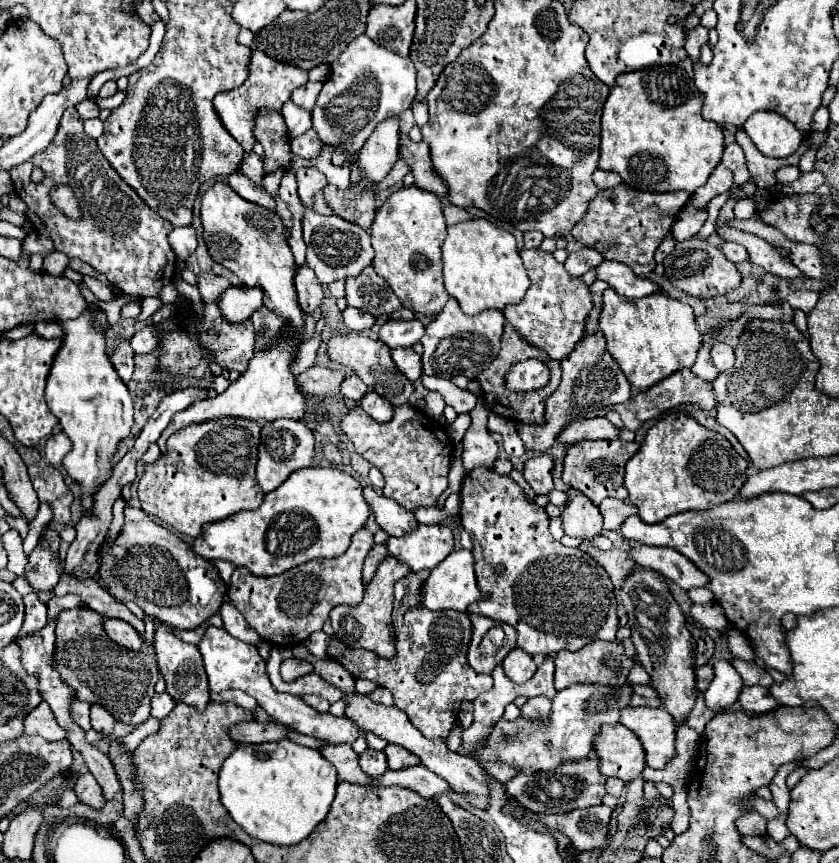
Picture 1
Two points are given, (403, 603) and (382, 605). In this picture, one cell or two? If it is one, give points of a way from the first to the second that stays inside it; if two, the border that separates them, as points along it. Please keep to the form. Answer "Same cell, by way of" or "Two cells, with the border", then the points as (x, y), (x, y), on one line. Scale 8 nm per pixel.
Two cells, with the border (345, 645), (373, 651), (376, 655), (386, 659), (396, 656), (397, 649), (391, 616), (395, 597), (394, 585), (411, 572)

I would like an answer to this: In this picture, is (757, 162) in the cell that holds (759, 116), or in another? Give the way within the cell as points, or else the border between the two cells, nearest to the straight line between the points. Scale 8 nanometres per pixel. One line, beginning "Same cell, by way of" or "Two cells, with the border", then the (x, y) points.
Two cells, with the border (742, 126), (742, 129), (744, 129), (748, 137), (759, 149), (759, 152), (771, 158), (791, 156), (798, 150), (803, 141), (806, 140)

